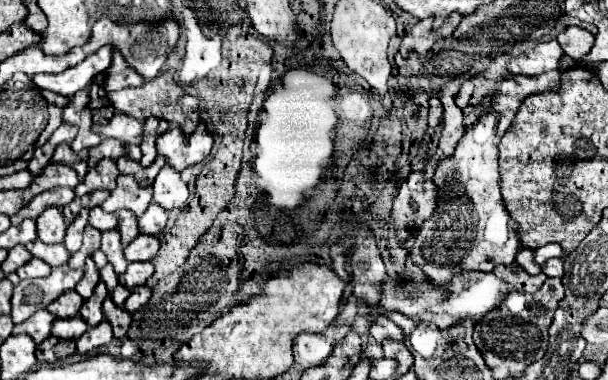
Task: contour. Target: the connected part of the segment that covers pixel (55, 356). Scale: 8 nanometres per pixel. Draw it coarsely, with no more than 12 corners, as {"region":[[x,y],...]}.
{"region":[[54,336],[38,344],[38,360],[58,362],[74,352],[72,340]]}

